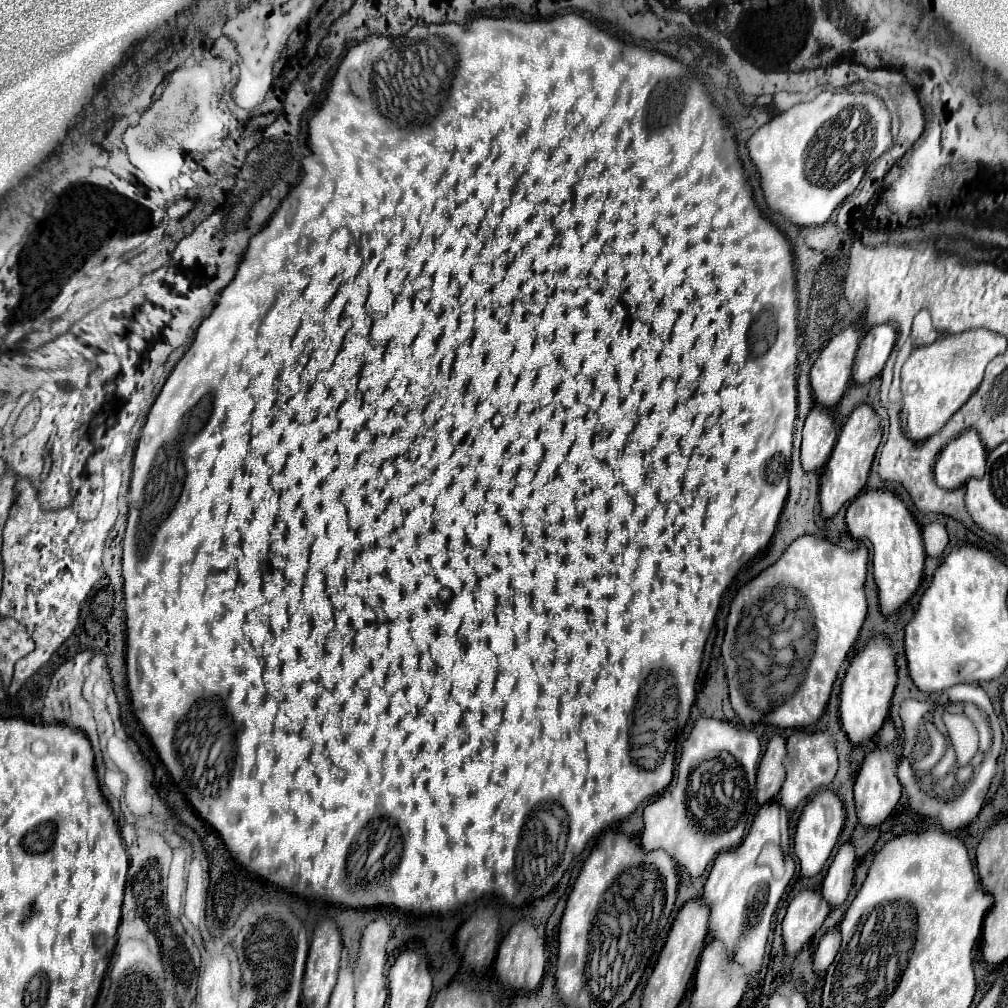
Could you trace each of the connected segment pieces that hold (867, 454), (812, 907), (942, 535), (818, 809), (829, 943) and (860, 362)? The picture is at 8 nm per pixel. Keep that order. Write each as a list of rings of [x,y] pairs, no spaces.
[[[859,404],[847,418],[837,438],[837,444],[821,470],[821,484],[819,484],[819,500],[821,500],[821,514],[823,518],[831,518],[839,512],[839,508],[853,500],[865,486],[871,462],[875,458],[875,450],[881,442],[879,430],[879,416],[869,404]]]
[[[799,890],[787,906],[783,918],[783,942],[787,954],[797,954],[821,928],[831,906],[819,890]]]
[[[931,522],[923,526],[923,542],[925,542],[925,550],[929,556],[941,556],[941,552],[945,550],[949,542],[945,526],[941,522]]]
[[[831,790],[819,792],[805,804],[805,808],[797,820],[795,838],[793,838],[793,850],[795,850],[795,856],[799,858],[803,876],[811,878],[821,872],[821,868],[825,866],[827,858],[831,856],[831,850],[843,830],[843,822],[845,822],[845,806],[843,806],[841,798]]]
[[[831,928],[819,942],[817,950],[815,950],[815,960],[813,960],[813,968],[815,972],[825,972],[829,968],[829,964],[833,962],[837,950],[841,946],[841,934],[837,928]]]
[[[891,322],[877,324],[865,334],[855,356],[855,366],[853,366],[855,382],[863,384],[881,374],[891,354],[891,348],[895,346],[895,338],[897,338],[897,330]]]

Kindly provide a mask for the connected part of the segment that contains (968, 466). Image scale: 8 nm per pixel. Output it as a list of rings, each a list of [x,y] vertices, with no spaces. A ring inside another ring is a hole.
[[[965,430],[941,450],[935,464],[935,480],[941,488],[959,488],[969,478],[981,478],[985,474],[985,458],[987,450],[979,434]]]

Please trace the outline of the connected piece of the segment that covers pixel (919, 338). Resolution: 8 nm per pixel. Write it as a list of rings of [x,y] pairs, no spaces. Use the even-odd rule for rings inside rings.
[[[921,310],[915,320],[913,320],[913,330],[911,330],[911,338],[915,346],[925,346],[935,342],[939,336],[939,332],[935,330],[933,322],[931,322],[931,314],[927,310]]]

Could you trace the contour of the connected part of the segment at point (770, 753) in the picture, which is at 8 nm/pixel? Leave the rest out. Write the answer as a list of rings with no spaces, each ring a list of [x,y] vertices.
[[[775,734],[767,744],[767,750],[763,754],[763,760],[757,772],[757,802],[759,804],[769,802],[781,790],[781,784],[785,778],[783,760],[785,760],[785,738]]]

